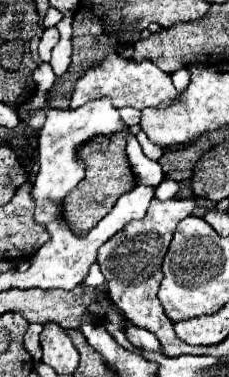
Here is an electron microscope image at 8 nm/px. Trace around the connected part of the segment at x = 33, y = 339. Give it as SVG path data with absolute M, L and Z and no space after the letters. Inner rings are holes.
M29 325L25 333L25 349L31 353L35 361L41 361L41 343L39 343L41 331L43 331L43 325Z

